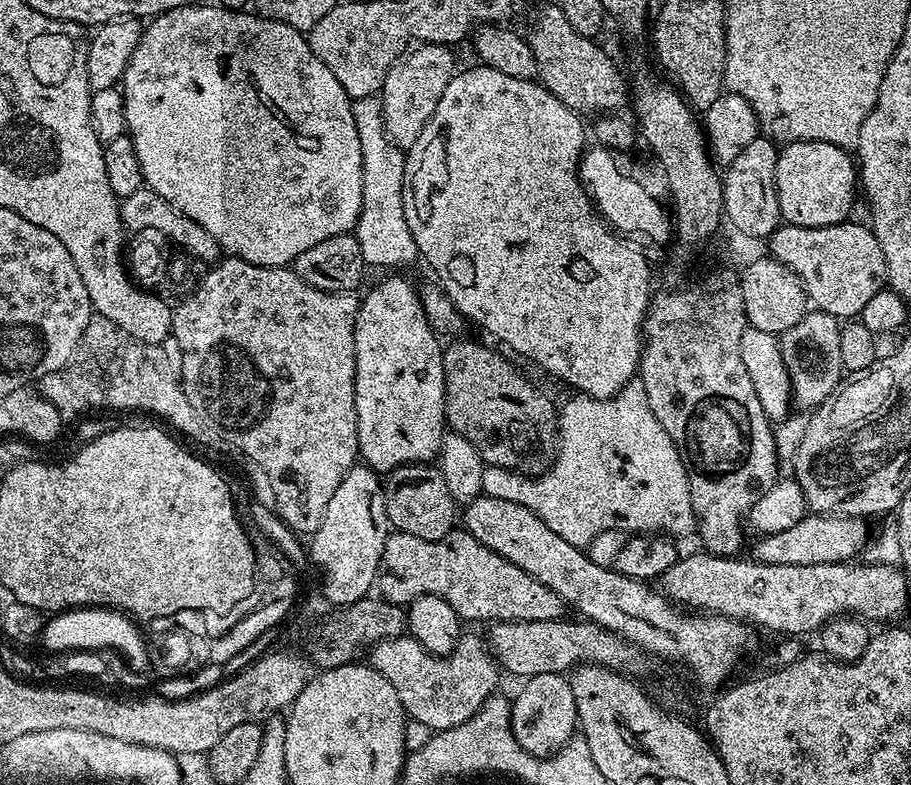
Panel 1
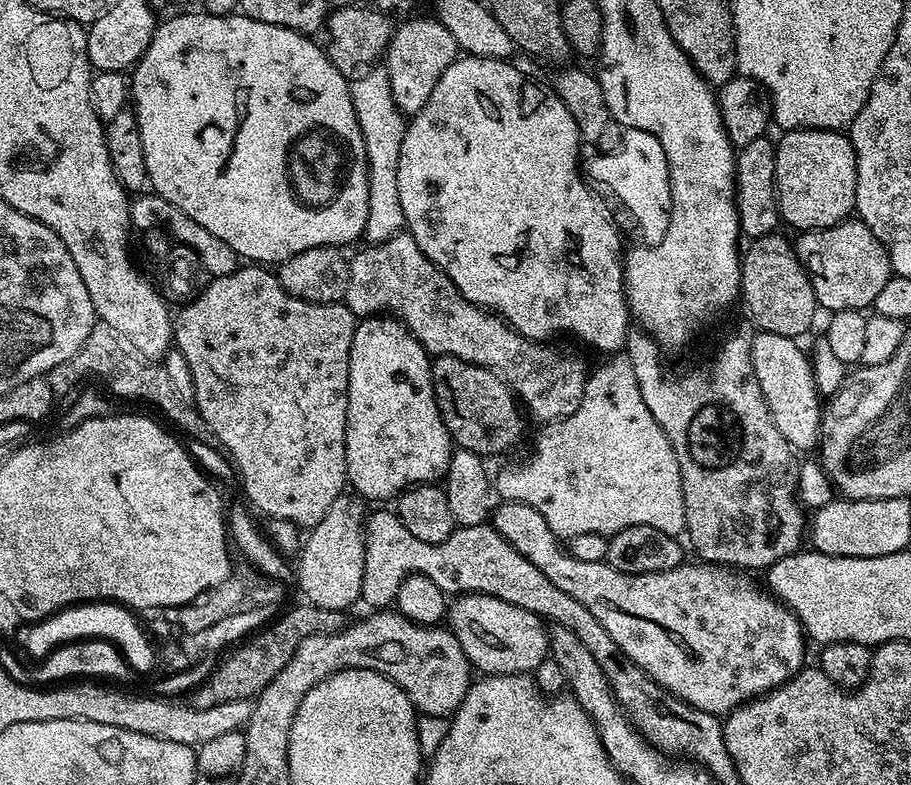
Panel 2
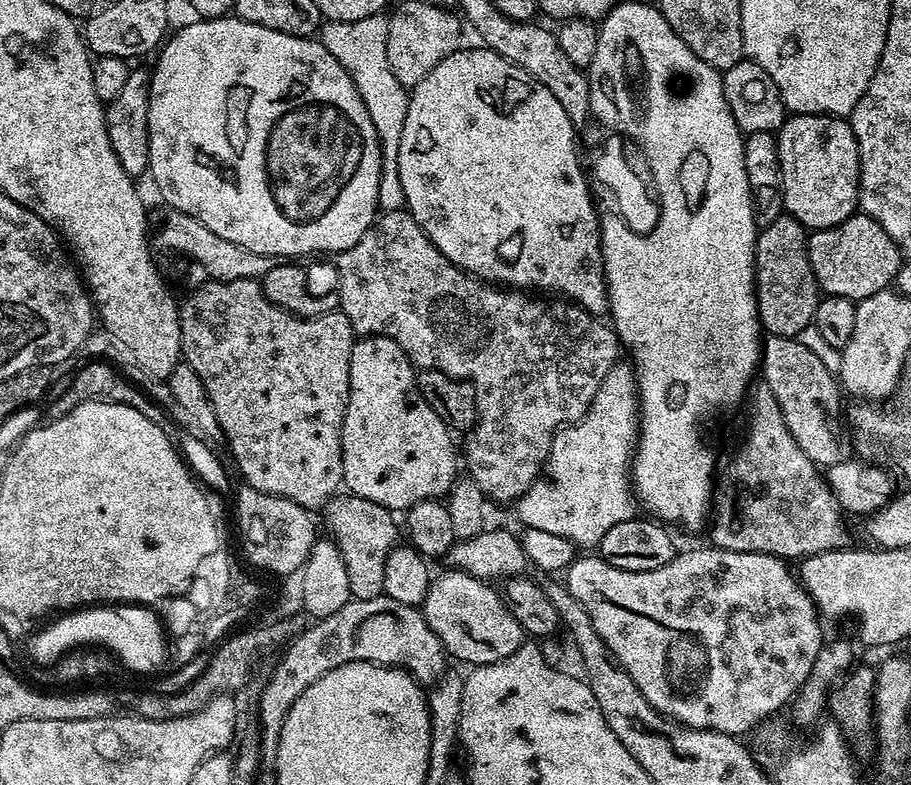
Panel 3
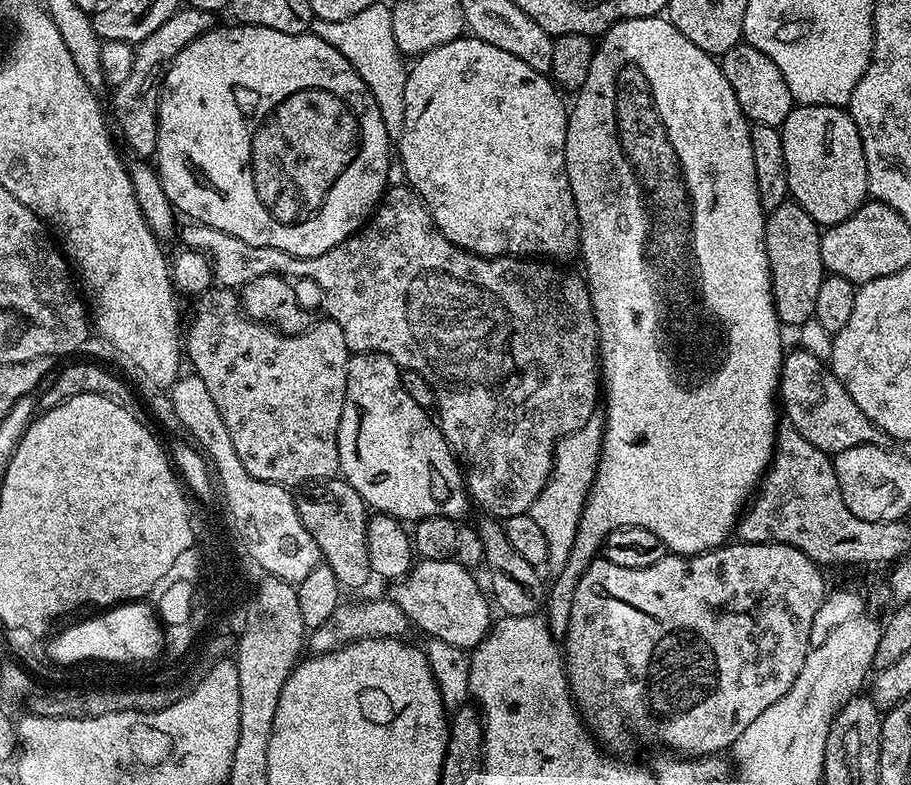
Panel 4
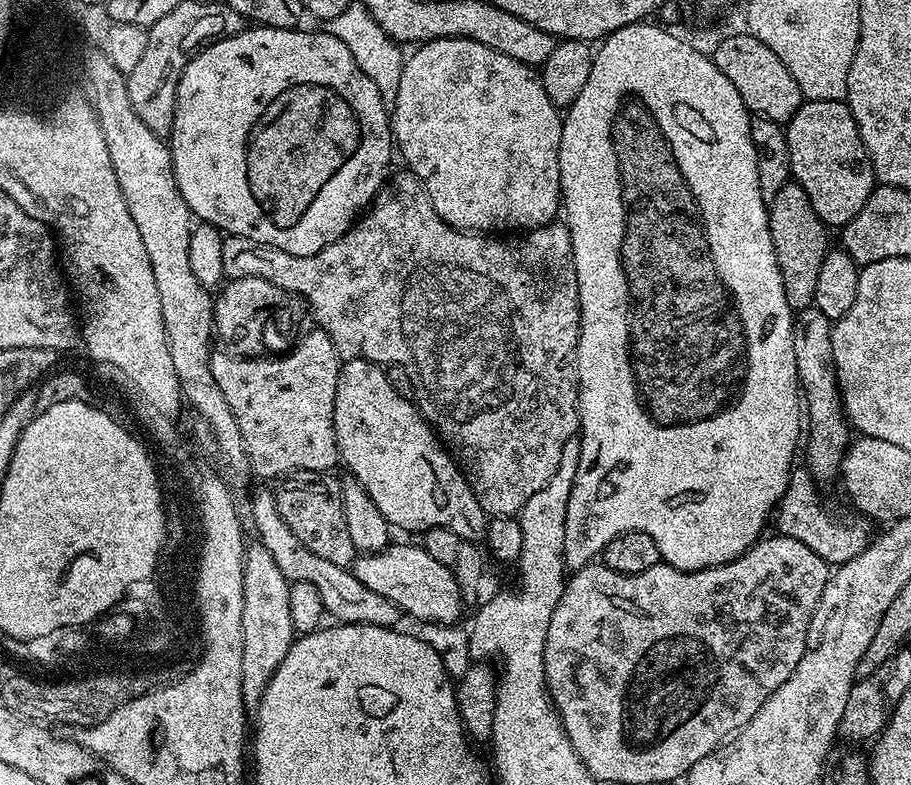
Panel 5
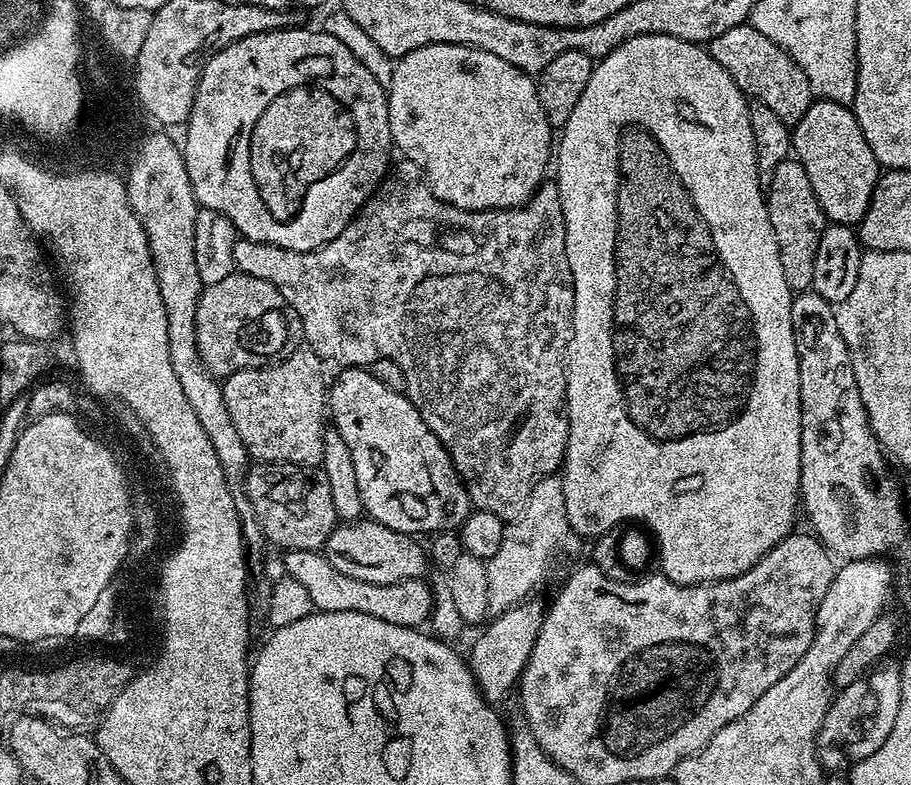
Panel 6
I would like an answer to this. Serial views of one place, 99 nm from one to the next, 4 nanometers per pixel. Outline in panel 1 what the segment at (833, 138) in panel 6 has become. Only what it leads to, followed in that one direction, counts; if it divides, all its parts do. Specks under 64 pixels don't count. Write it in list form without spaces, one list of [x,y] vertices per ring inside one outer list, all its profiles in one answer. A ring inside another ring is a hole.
[[[794,142],[783,145],[776,158],[776,189],[784,224],[821,228],[843,224],[858,196],[858,168],[849,149],[830,142]]]

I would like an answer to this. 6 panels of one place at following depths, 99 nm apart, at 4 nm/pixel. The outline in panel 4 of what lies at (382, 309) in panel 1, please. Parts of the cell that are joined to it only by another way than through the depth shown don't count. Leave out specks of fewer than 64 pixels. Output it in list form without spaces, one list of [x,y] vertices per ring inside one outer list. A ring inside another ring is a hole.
[[[357,352],[349,355],[348,369],[346,370],[346,402],[342,406],[342,422],[338,426],[339,475],[347,480],[350,486],[354,486],[354,490],[358,490],[358,494],[364,499],[365,505],[377,513],[395,516],[401,522],[415,522],[422,518],[434,516],[445,516],[451,520],[459,521],[460,516],[467,514],[468,504],[470,505],[466,477],[462,471],[461,461],[454,455],[452,448],[446,442],[446,438],[440,432],[439,423],[433,417],[432,420],[428,417],[430,415],[429,409],[418,406],[418,402],[414,402],[414,398],[410,398],[410,394],[406,394],[406,390],[400,381],[401,371],[401,368],[389,356],[381,352]]]

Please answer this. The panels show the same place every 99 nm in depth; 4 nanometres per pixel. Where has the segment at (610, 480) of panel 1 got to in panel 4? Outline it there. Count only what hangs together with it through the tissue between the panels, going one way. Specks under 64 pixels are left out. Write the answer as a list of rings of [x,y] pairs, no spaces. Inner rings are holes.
[[[599,415],[590,418],[582,430],[563,436],[556,443],[556,453],[552,459],[552,473],[548,475],[548,484],[538,494],[532,504],[531,516],[534,522],[546,534],[548,543],[548,564],[563,566],[570,550],[574,546],[574,534],[578,534],[578,522],[588,497],[590,486],[596,477],[596,467],[600,461],[600,443],[604,437],[604,421]]]

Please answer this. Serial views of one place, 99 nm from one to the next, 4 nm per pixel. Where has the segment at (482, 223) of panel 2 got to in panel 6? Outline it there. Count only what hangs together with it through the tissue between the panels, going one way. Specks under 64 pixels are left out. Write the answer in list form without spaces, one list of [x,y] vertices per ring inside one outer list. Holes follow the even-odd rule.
[[[427,44],[418,50],[410,50],[410,54],[401,56],[395,61],[393,78],[386,87],[386,95],[393,145],[403,159],[414,162],[414,166],[420,168],[429,190],[442,202],[471,212],[485,212],[491,208],[518,208],[525,201],[531,200],[537,188],[545,183],[544,171],[547,168],[549,171],[550,161],[554,156],[554,129],[542,110],[542,102],[538,98],[536,89],[536,80],[522,70],[510,66],[510,62],[505,62],[504,59],[497,58],[494,54],[481,48],[471,48],[461,44]]]

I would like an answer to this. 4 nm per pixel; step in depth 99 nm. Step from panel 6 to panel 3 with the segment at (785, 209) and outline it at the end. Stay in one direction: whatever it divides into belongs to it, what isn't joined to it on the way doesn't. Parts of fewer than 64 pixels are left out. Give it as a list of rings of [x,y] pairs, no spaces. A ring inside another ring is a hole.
[[[782,214],[774,222],[763,225],[756,233],[756,305],[760,315],[761,329],[768,336],[799,337],[799,332],[809,331],[812,319],[816,313],[818,302],[822,293],[816,279],[814,270],[810,266],[808,257],[808,237],[803,224],[799,224],[793,216]]]

